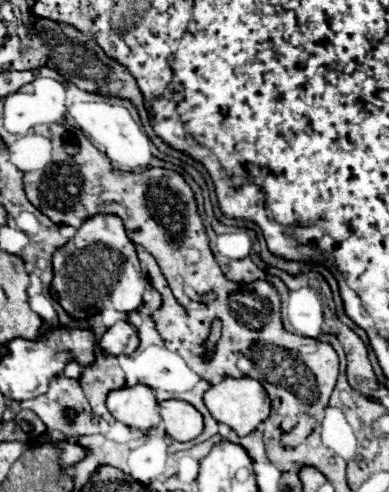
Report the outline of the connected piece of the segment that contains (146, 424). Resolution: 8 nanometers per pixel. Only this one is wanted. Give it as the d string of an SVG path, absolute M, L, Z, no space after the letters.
M146 384L116 388L106 398L106 406L116 420L128 426L140 426L142 430L150 430L160 424L156 394Z

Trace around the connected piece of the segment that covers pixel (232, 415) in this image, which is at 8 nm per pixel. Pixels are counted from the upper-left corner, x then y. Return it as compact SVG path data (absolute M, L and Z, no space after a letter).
M226 376L220 384L214 384L214 386L210 386L206 390L204 402L206 402L210 414L214 416L214 420L218 420L220 424L230 426L240 436L246 436L252 430L256 430L256 426L260 422L264 422L268 418L268 414L270 414L268 392L262 388L262 384L258 380L254 380L250 376L240 376L240 378Z

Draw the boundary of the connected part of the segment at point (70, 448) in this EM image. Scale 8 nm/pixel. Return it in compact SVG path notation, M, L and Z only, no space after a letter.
M64 444L64 458L62 458L62 466L70 468L76 462L80 462L86 456L86 448L80 444Z

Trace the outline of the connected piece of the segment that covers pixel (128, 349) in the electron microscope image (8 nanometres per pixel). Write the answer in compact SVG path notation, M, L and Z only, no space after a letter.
M118 320L116 324L112 324L102 340L100 340L100 346L106 354L112 354L112 356L118 356L118 354L132 354L136 348L138 348L140 340L138 340L138 332L136 328L126 322L126 320Z

